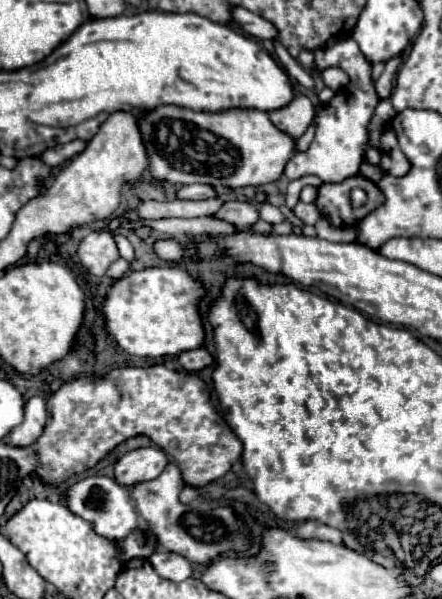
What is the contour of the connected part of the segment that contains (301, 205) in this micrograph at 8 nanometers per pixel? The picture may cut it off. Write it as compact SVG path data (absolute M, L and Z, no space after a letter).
M297 202L293 212L305 224L315 224L319 220L319 216L321 216L321 212L319 212L319 208L315 204L305 204L305 202Z

